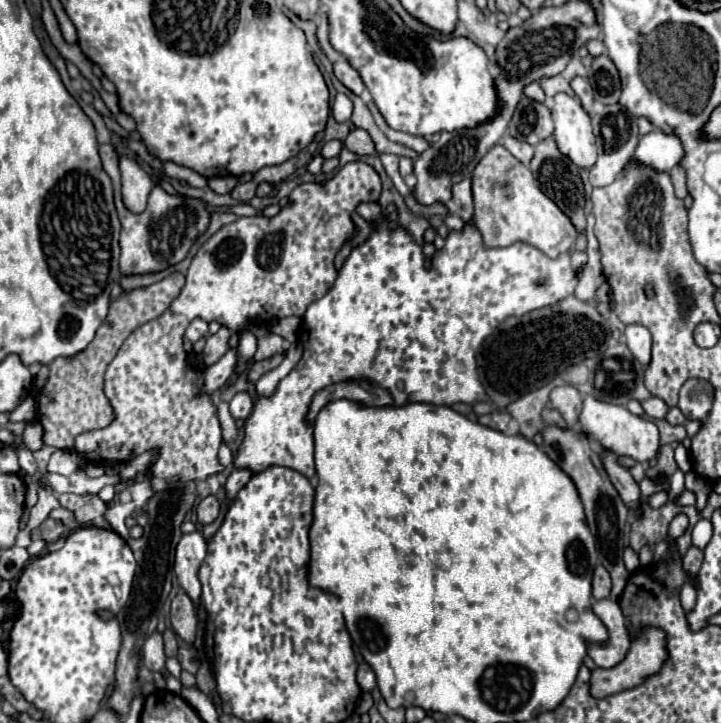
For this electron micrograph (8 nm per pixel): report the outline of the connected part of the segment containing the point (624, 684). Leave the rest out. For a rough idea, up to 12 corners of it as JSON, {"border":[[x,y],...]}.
{"border":[[645,628],[615,668],[591,670],[589,692],[603,698],[659,672],[665,636]]}

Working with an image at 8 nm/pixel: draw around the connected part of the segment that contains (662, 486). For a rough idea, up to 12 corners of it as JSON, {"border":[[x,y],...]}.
{"border":[[649,478],[639,484],[643,496],[657,490],[667,490],[669,482],[651,482]]}

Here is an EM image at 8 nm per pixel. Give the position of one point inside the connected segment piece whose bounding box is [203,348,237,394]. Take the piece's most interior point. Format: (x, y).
(216, 376)

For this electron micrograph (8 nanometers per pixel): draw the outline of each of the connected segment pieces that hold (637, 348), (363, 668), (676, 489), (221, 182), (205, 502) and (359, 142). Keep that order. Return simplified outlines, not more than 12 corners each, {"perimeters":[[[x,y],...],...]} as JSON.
{"perimeters":[[[629,324],[625,344],[643,366],[651,360],[651,334],[641,324]],[[369,664],[357,668],[357,682],[363,692],[375,688],[375,674]],[[678,469],[670,478],[669,500],[685,490],[685,474]],[[233,176],[211,178],[211,186],[217,194],[229,194],[237,178]],[[215,496],[203,498],[197,506],[201,526],[215,522],[221,504]],[[353,130],[345,148],[353,154],[375,152],[371,138],[363,130]]]}

